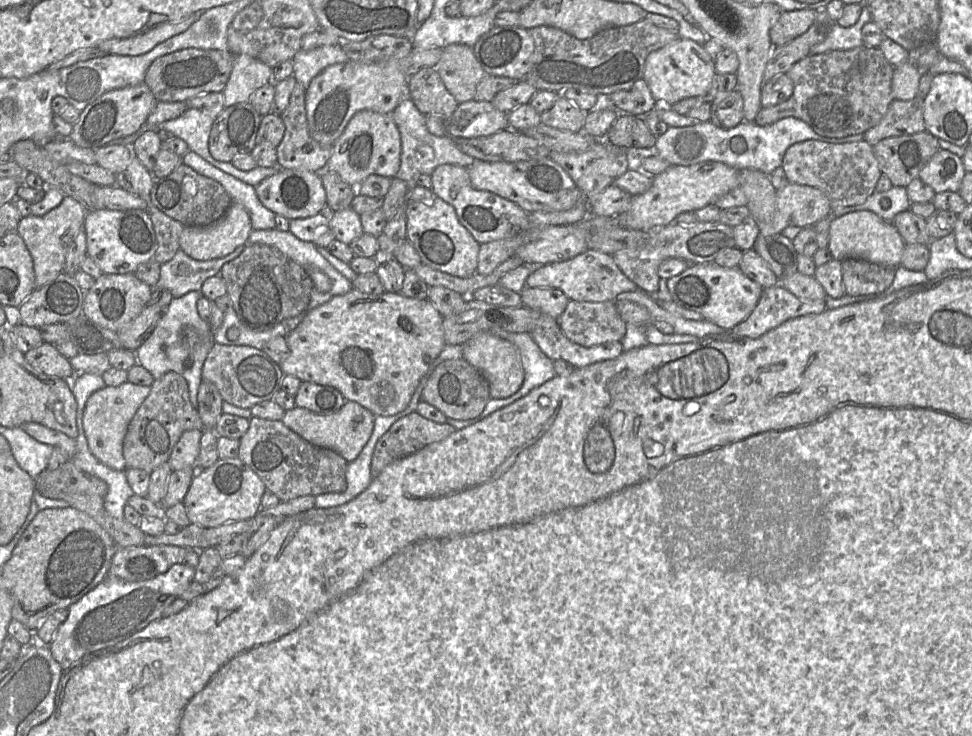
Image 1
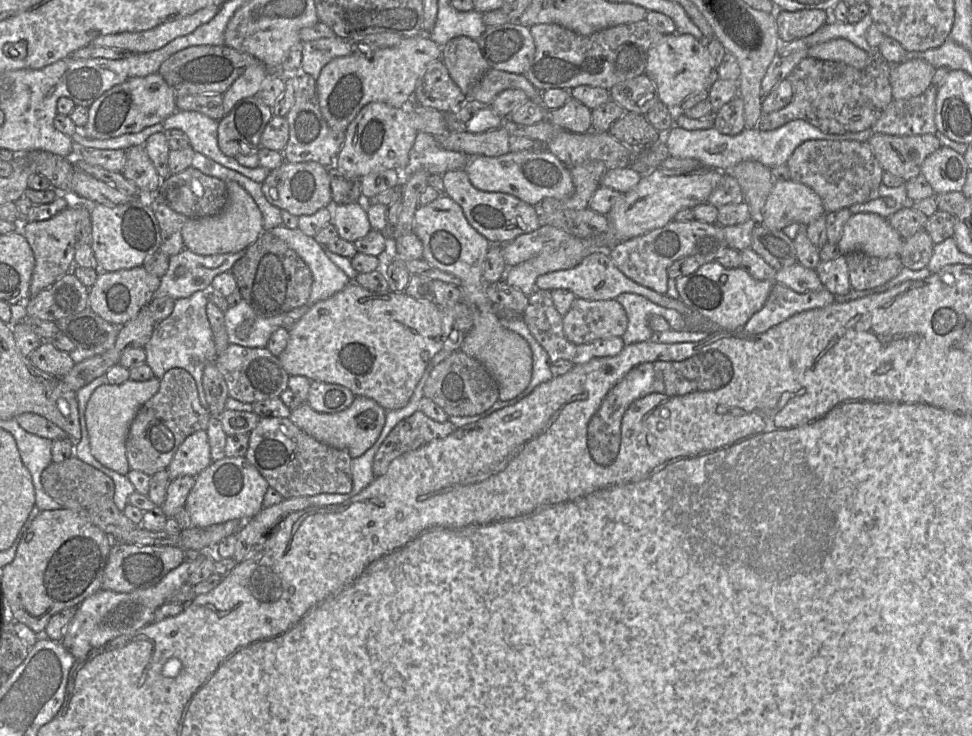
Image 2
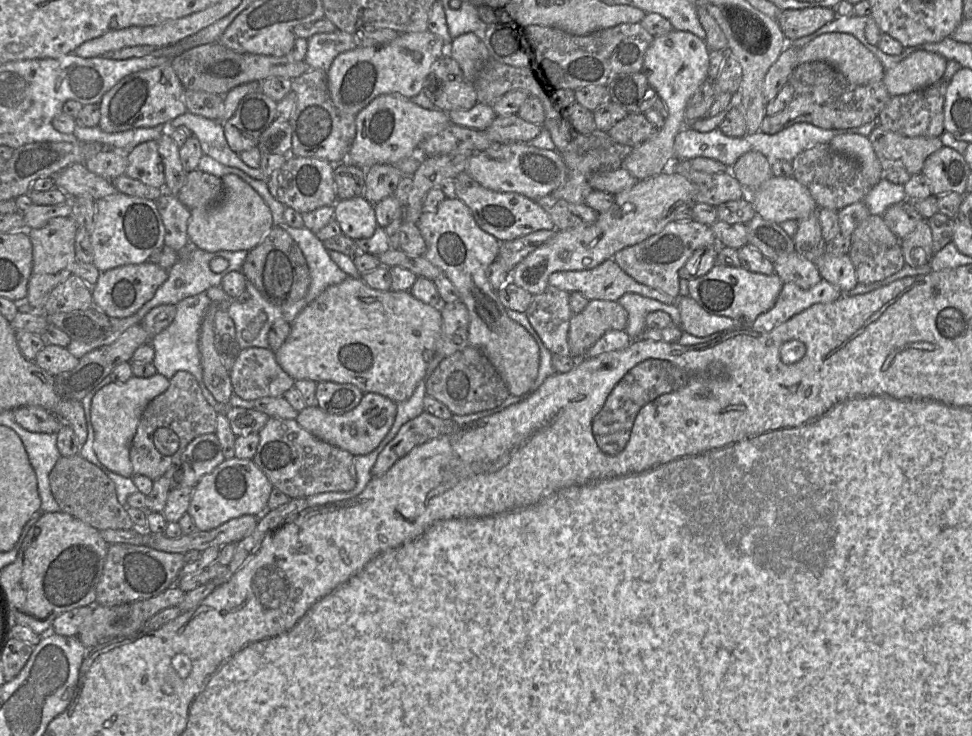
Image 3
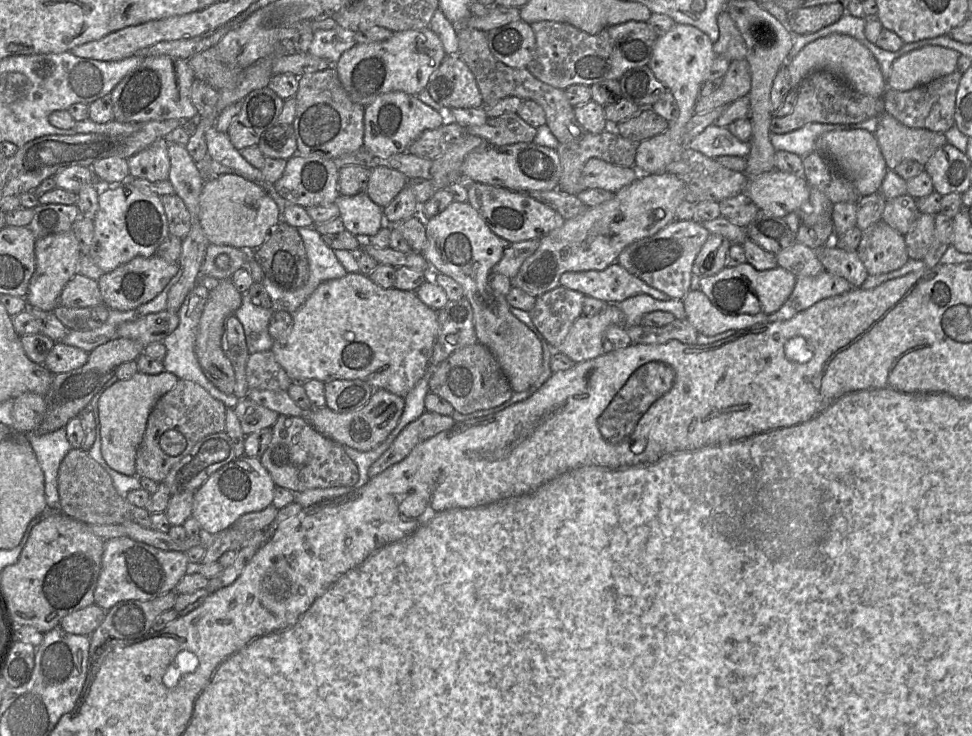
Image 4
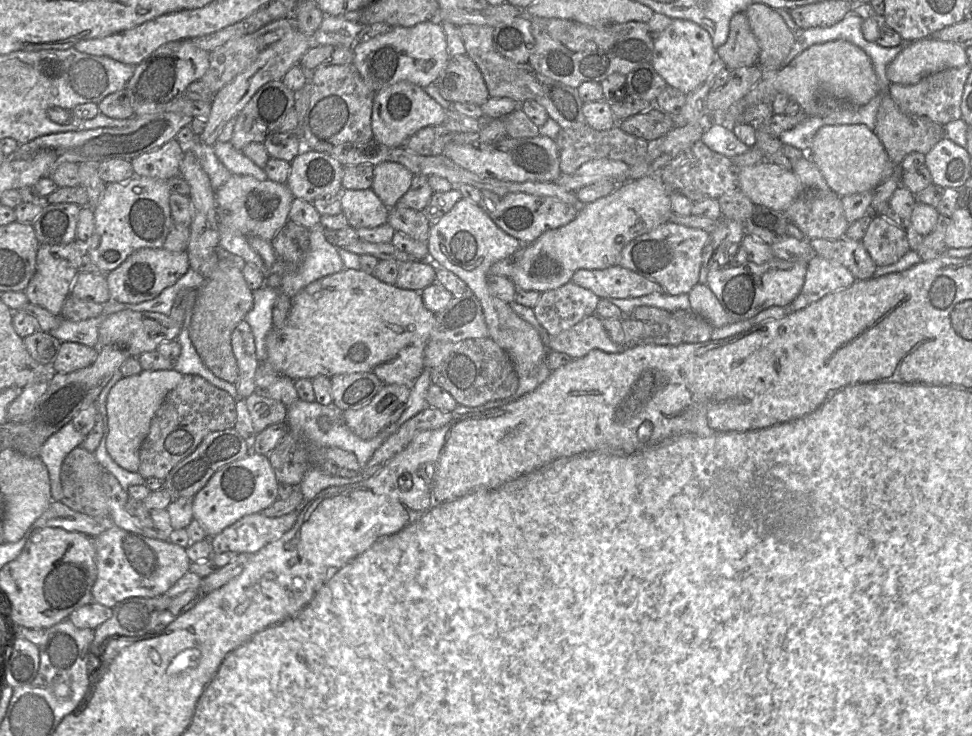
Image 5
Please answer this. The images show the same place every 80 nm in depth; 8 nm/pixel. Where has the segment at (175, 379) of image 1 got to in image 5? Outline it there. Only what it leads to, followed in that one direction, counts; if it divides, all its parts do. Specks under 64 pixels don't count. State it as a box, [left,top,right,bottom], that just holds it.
[138,375,236,481]

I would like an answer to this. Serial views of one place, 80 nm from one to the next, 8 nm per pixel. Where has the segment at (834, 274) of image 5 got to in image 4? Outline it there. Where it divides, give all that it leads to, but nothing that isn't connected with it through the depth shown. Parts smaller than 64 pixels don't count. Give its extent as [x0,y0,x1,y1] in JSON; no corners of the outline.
[767,270,854,322]

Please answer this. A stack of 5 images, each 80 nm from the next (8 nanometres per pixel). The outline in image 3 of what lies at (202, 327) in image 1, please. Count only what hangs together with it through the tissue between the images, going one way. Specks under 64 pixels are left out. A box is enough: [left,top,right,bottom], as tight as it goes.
[150,292,232,414]

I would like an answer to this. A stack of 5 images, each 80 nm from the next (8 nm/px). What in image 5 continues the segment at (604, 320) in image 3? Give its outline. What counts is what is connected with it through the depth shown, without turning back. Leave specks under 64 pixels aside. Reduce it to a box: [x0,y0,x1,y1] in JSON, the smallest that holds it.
[549,314,626,359]

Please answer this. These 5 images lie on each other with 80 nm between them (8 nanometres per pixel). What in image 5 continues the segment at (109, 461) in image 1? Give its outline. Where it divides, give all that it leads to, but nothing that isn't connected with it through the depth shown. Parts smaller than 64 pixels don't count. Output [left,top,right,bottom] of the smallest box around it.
[106,370,183,472]

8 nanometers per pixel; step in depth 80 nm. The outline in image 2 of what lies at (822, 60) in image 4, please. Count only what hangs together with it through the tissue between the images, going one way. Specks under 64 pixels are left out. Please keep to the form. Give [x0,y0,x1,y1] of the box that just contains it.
[807,38,873,69]

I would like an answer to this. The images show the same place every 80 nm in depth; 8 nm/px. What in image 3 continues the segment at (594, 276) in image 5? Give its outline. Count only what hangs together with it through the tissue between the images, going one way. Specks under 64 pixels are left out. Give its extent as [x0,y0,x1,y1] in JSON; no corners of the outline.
[549,259,677,304]

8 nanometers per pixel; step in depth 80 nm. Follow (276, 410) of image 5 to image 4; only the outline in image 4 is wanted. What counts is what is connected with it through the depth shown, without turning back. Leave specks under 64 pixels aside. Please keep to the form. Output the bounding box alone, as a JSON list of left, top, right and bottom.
[234,399,280,436]

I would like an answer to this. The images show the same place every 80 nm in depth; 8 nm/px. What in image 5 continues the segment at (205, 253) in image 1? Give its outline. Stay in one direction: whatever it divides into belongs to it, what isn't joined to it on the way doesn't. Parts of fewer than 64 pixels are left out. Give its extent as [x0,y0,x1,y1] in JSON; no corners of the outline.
[215,174,294,241]

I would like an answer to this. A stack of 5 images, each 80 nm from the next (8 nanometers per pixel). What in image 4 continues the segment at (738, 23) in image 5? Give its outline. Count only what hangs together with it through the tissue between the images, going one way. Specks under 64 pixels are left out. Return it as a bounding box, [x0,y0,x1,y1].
[713,11,747,61]

